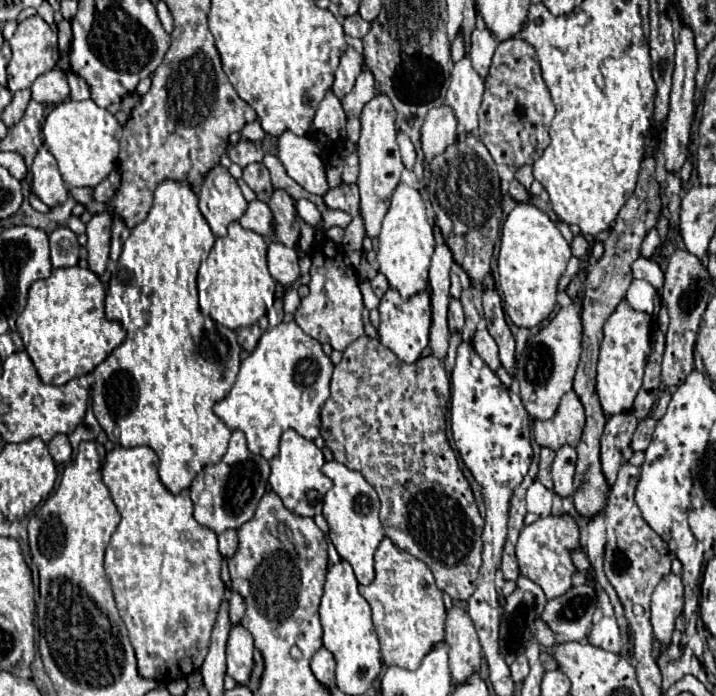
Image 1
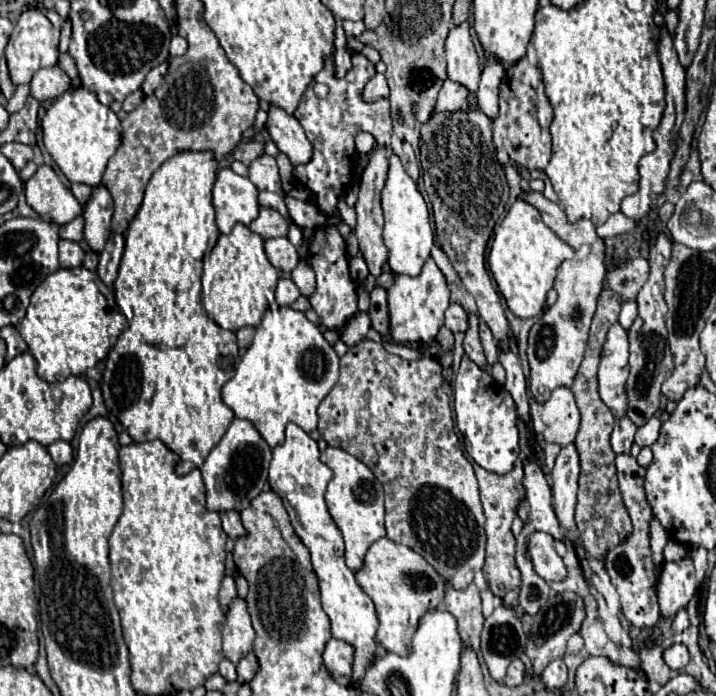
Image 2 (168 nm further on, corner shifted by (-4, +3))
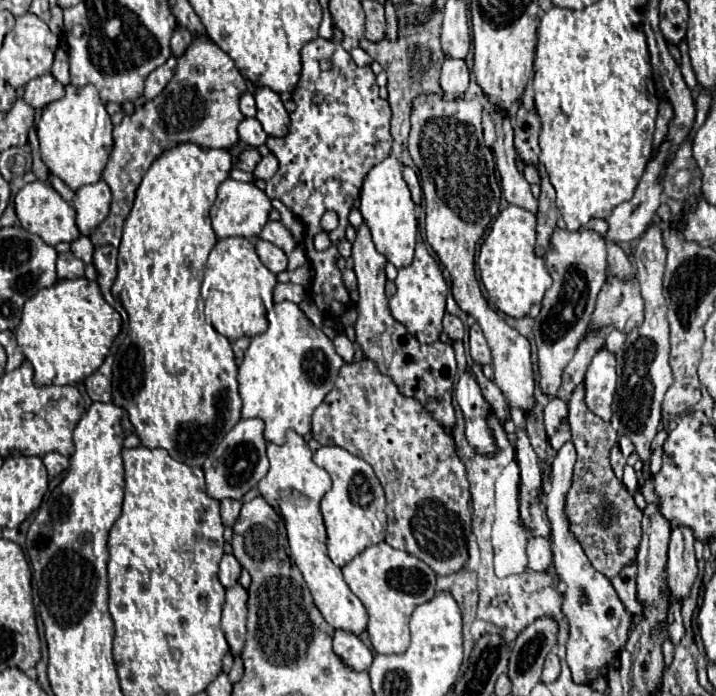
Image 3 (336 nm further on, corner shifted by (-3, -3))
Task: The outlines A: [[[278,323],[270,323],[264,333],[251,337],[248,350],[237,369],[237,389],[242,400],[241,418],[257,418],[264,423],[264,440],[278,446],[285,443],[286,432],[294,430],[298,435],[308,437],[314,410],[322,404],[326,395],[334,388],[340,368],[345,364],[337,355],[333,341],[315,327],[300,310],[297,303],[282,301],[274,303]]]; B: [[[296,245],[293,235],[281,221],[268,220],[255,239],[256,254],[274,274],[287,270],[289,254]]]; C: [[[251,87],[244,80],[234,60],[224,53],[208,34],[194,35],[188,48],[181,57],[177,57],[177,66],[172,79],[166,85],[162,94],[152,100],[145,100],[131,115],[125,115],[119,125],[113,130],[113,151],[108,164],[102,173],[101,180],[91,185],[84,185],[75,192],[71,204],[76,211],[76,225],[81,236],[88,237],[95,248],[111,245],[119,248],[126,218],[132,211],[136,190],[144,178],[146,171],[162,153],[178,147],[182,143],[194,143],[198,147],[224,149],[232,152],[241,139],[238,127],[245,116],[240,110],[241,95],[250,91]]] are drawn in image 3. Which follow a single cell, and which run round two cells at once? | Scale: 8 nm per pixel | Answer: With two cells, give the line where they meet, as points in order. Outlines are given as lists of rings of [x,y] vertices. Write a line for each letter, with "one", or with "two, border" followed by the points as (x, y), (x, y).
A: one
B: two, border (257, 238), (259, 237), (276, 244), (288, 254)
C: two, border (101, 180), (105, 182), (111, 195), (110, 209), (107, 216), (89, 235), (89, 238)

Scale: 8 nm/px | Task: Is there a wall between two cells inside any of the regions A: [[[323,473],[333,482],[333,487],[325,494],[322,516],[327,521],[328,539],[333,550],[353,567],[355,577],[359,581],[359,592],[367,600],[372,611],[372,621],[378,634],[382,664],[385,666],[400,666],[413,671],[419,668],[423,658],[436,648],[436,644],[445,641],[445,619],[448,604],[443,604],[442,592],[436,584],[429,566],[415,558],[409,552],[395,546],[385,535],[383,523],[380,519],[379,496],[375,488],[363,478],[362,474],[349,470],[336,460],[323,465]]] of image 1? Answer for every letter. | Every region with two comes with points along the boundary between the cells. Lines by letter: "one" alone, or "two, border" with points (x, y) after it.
A: two, border (385, 536), (373, 554), (373, 579), (366, 585), (360, 585)

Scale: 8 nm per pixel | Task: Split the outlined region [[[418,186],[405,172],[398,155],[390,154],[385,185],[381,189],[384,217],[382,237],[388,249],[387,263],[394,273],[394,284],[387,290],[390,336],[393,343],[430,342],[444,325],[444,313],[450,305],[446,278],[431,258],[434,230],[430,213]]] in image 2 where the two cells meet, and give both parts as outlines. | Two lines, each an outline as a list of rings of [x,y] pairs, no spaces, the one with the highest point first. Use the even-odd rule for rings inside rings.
[[[390,154],[385,185],[381,189],[381,208],[384,217],[382,237],[388,249],[387,263],[394,274],[417,277],[431,255],[434,230],[430,224],[426,201],[419,191],[416,182],[405,172],[398,155]]]
[[[431,256],[425,261],[417,277],[394,274],[394,284],[387,290],[390,315],[390,336],[393,343],[430,342],[444,325],[444,313],[450,305],[450,290],[446,278]]]

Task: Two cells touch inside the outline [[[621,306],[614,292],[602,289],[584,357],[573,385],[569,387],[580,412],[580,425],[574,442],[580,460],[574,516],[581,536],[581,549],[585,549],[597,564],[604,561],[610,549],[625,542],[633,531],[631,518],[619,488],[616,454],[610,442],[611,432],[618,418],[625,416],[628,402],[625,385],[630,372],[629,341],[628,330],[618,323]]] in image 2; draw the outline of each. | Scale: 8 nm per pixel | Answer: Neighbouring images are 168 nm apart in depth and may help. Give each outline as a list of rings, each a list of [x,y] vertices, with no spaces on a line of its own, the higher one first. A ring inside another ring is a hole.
[[[602,289],[589,330],[584,357],[574,377],[573,385],[569,387],[576,399],[578,412],[580,412],[580,425],[574,442],[580,460],[574,516],[581,536],[581,549],[582,551],[585,549],[597,564],[599,561],[604,561],[610,549],[625,542],[633,531],[631,518],[619,488],[615,464],[616,454],[610,442],[610,435],[618,418],[615,418],[610,409],[606,408],[598,392],[598,367],[603,343],[605,343],[611,325],[618,323],[621,306],[614,292],[610,289]]]
[[[614,323],[607,332],[598,367],[601,401],[615,418],[622,418],[628,402],[625,385],[629,377],[628,330]]]

